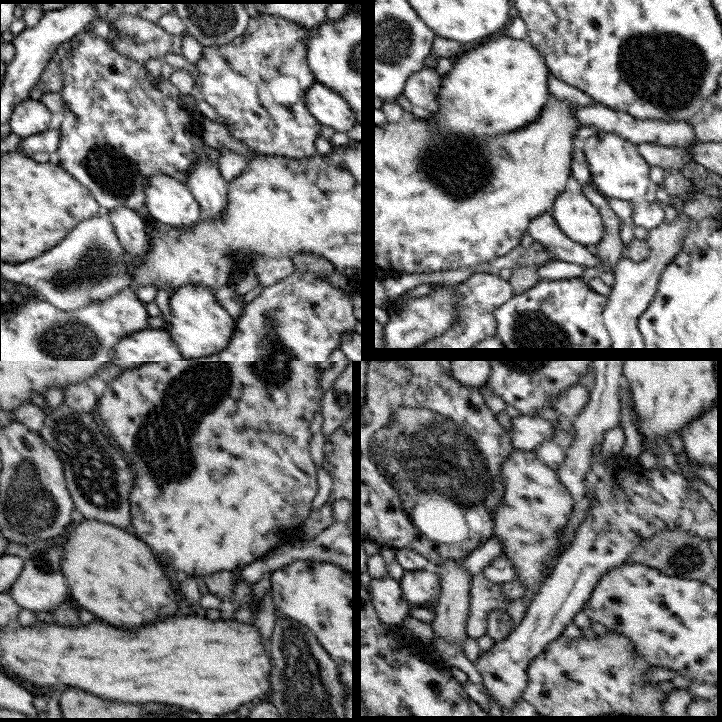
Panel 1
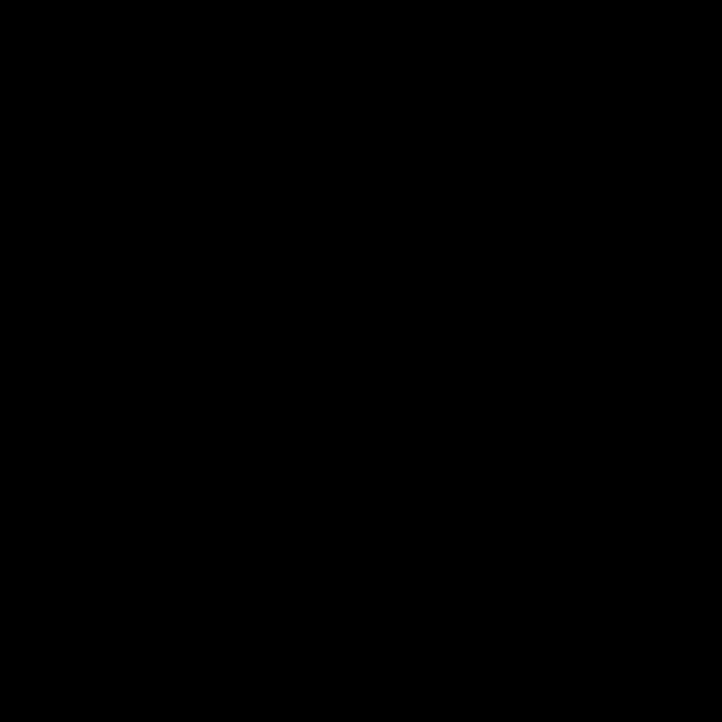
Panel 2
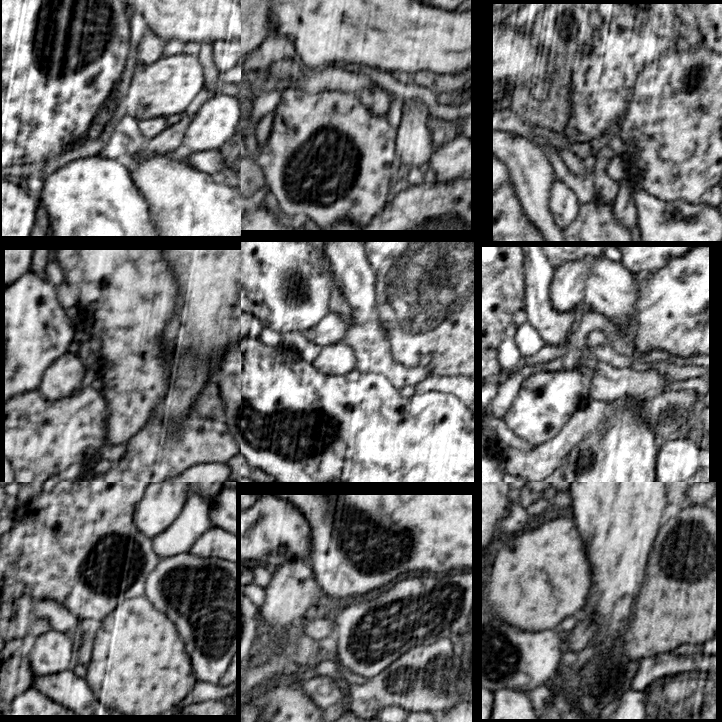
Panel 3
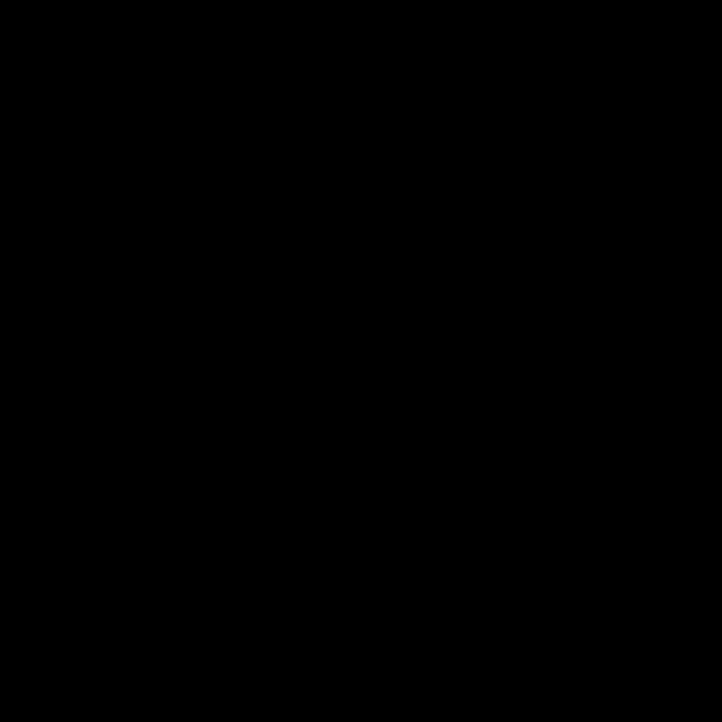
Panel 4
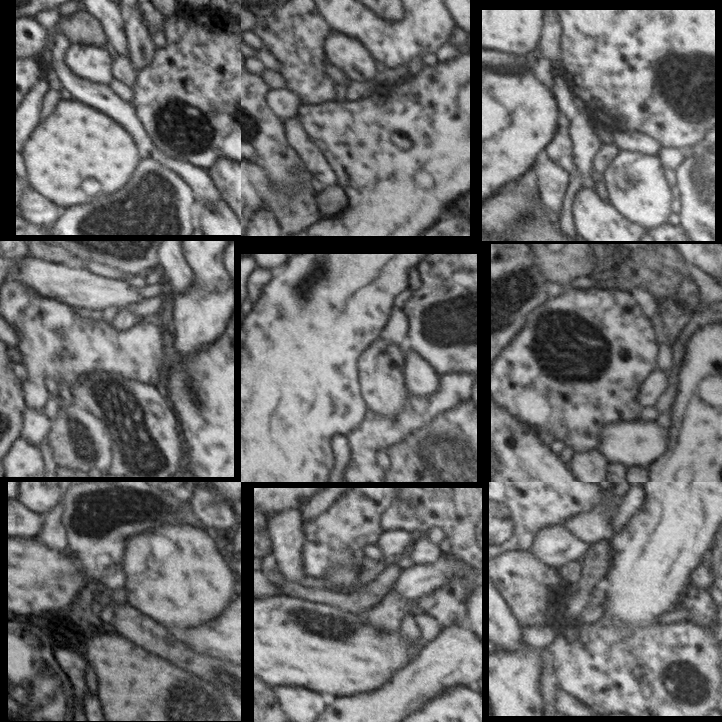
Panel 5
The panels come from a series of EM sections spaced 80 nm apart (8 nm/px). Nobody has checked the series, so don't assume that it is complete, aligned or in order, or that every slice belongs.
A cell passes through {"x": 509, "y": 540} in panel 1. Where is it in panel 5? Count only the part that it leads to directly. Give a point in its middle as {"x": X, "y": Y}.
{"x": 591, "y": 468}

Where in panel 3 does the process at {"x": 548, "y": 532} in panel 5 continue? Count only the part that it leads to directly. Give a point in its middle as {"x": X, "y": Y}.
{"x": 564, "y": 204}

